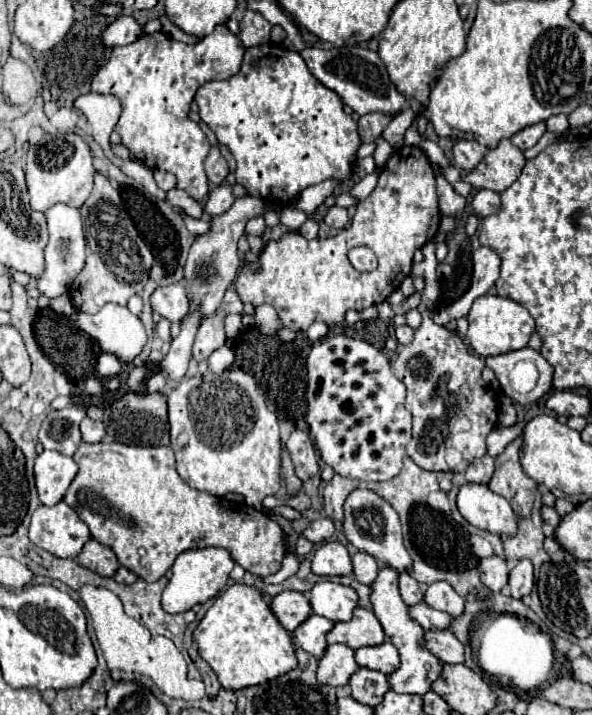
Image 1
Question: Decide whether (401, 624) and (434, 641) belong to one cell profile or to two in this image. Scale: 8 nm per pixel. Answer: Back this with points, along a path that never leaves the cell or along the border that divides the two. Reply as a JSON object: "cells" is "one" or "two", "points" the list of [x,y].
{"cells":"two","points":[[425,631],[425,647],[427,647],[427,649],[431,653],[433,653],[435,657],[438,657],[442,662]]}

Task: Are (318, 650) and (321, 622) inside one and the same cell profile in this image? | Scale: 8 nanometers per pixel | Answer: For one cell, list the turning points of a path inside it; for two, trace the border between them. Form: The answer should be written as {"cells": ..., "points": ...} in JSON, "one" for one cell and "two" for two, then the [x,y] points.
{"cells":"one","points":[[311,644]]}

